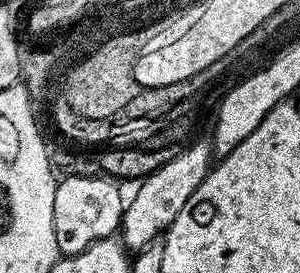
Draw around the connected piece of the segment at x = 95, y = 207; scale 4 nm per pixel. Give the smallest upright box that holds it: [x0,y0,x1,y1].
[53,175,123,257]

